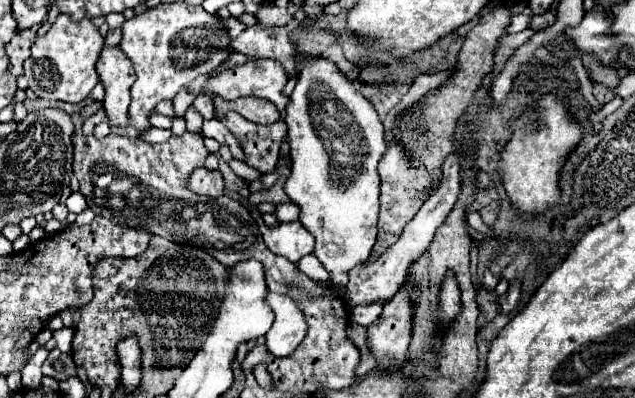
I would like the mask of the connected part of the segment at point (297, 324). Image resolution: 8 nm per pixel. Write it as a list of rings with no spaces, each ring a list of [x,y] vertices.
[[[269,292],[265,300],[275,314],[275,322],[265,334],[265,344],[275,356],[289,356],[305,336],[305,318],[289,296]]]

